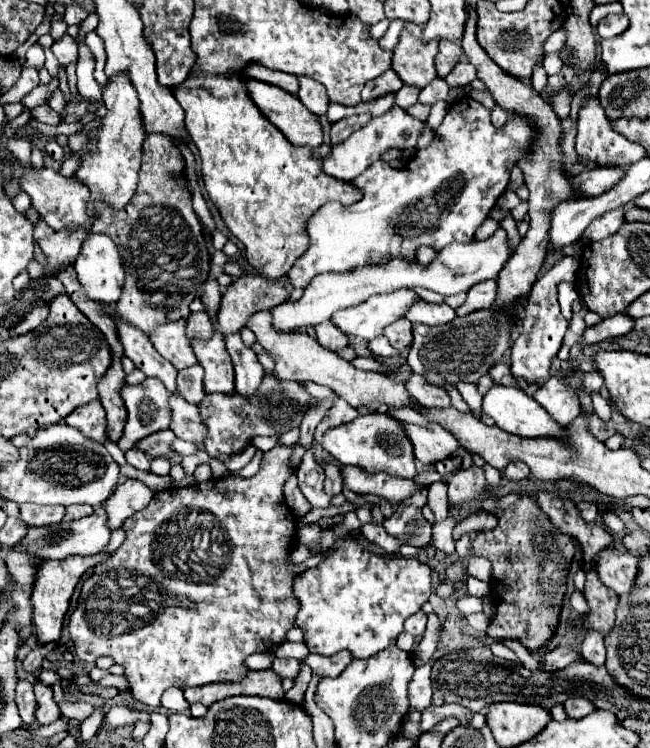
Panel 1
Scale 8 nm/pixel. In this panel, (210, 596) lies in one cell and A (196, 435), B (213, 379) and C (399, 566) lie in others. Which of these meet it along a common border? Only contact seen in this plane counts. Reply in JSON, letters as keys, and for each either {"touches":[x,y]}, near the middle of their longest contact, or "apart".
{"A":"apart","B":"apart","C":{"touches":[296,599]}}

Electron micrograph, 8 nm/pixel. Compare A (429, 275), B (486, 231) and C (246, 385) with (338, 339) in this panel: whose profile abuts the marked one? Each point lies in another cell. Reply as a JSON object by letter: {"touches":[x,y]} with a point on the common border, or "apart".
{"A":{"touches":[321,322]},"B":"apart","C":"apart"}

